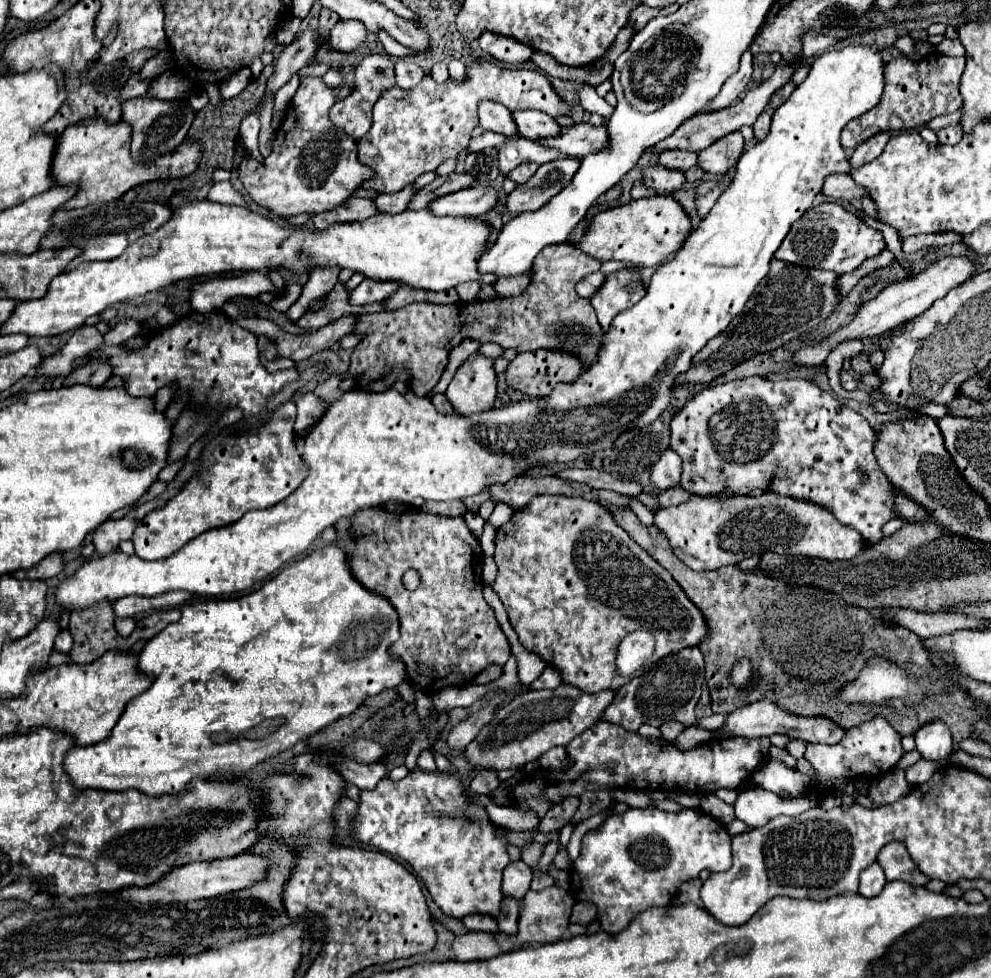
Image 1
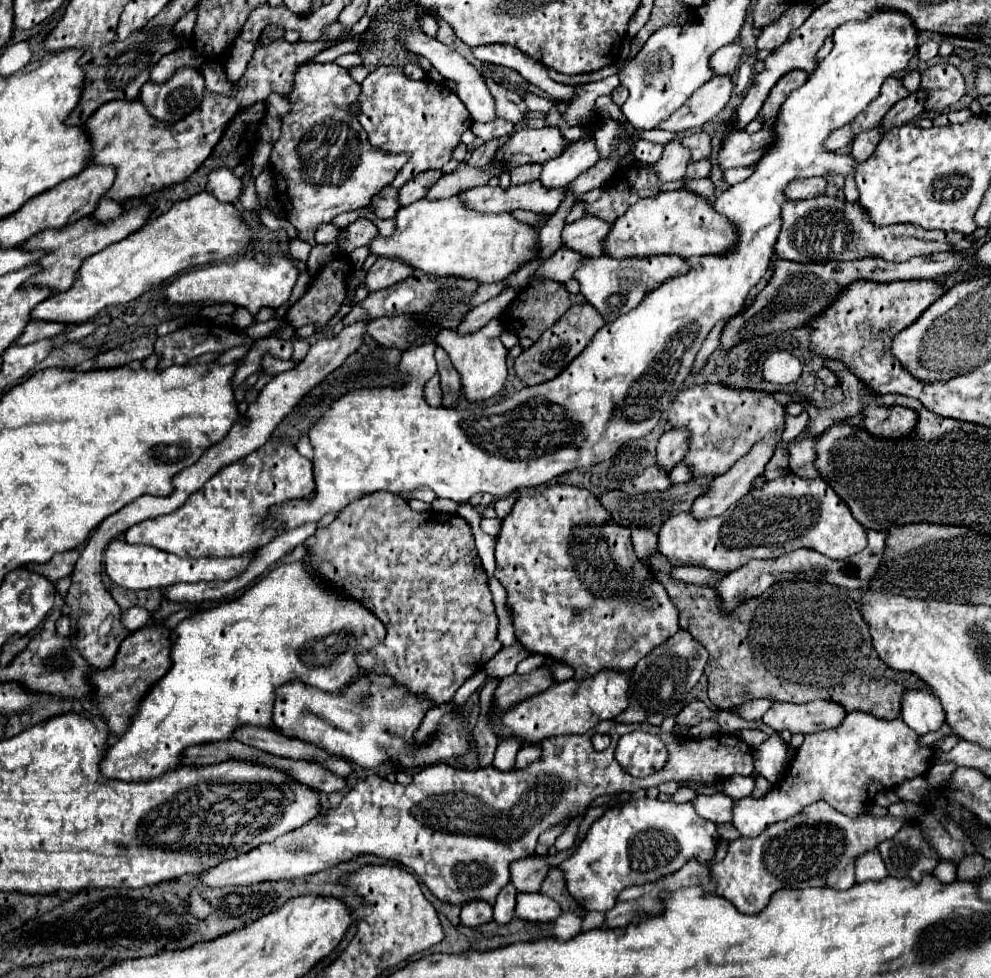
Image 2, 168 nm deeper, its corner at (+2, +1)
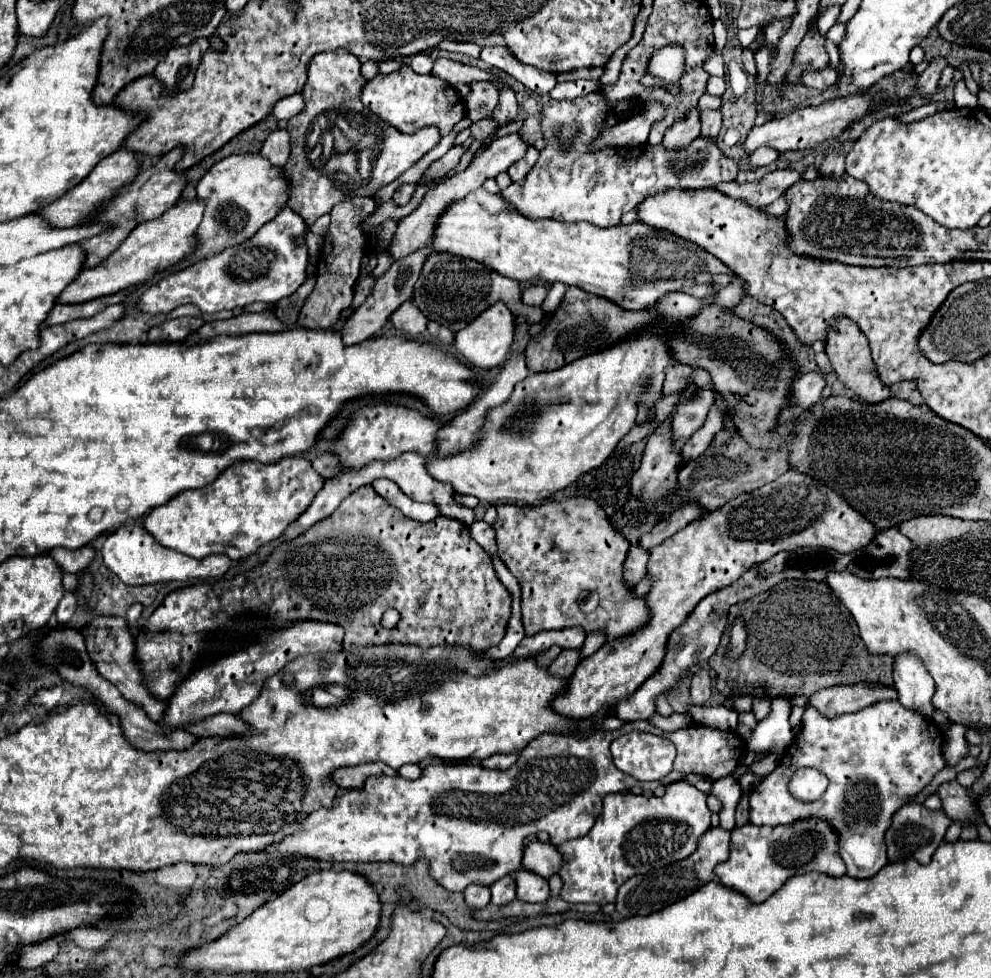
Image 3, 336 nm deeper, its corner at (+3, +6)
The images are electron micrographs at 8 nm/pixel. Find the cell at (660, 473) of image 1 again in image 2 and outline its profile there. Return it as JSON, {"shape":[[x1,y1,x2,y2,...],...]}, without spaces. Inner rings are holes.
{"shape":[[672,428,660,436,658,442,658,466,664,470,672,470,684,454,688,452,688,430,686,428]]}

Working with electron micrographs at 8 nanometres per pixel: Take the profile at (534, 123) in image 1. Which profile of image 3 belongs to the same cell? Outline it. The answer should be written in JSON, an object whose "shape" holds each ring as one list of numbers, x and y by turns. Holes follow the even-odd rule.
{"shape":[[479,81,471,85,471,93,465,97,467,117,471,121,487,119,499,103,499,87,493,81]]}

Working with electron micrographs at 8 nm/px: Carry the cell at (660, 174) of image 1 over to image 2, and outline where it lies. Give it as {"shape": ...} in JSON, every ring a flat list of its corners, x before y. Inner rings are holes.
{"shape":[[674,140,664,146,662,160,652,164,652,168,656,170,656,174,660,174,662,182,672,182,672,180,680,180,684,176,688,162,690,162,690,150,686,146,682,146,682,142]]}

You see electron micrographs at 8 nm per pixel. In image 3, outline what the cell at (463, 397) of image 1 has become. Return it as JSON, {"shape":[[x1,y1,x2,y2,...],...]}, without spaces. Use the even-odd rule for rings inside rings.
{"shape":[[495,303,491,309,481,313,471,325,455,333,455,349,475,367,475,369,495,369,505,363,509,347,513,341,513,315,503,303]]}

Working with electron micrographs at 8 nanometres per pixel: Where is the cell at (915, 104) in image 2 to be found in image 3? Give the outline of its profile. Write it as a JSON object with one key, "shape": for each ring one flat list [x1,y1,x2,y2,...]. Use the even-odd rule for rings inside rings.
{"shape":[[937,57,937,59,933,59,931,63,929,63,929,67,919,75,919,79,917,79,917,93,919,95,931,95,931,93,935,93,935,89,937,89,937,83,939,83,939,77,941,77,941,71,947,67,947,61,945,59,941,59,941,57]]}

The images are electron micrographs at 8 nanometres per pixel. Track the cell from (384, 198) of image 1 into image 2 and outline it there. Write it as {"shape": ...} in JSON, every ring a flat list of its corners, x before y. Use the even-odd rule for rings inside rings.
{"shape":[[428,170,424,174,418,174,416,178,412,178,410,182,406,182,400,188,400,206,408,206,420,198,426,196,426,192,434,186,434,182,442,176,442,170]]}

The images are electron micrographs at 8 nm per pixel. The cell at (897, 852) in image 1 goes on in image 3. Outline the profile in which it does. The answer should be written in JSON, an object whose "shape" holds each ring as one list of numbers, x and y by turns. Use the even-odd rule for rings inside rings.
{"shape":[[909,803,903,805,891,821,891,827,885,833,885,845,887,845,887,855,891,863,905,863,907,859,915,859,921,865,927,865,935,853,935,849,941,845,943,835,947,827,951,825,951,819,943,811,929,811,919,803]]}

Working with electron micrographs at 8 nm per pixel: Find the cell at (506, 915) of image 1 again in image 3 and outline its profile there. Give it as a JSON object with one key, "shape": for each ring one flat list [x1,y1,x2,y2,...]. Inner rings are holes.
{"shape":[[511,875,501,877,491,885,491,903,493,905,507,905,515,899,515,879]]}

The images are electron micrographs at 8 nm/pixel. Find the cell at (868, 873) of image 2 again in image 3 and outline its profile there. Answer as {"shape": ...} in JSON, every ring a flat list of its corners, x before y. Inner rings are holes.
{"shape":[[897,699,877,701,869,707,863,707,861,711,855,711,851,715,841,715,835,719,827,719,825,715,817,713,813,707,807,707,803,715,803,729,795,735,793,745,781,757,775,771,765,775,753,787,749,797,749,823,777,827,777,825,787,825,791,821,807,819,807,817,827,819,839,833,841,857,847,865,849,877,859,877,859,879,873,877,877,871,881,871,887,865,883,835,891,825,891,815,901,805,905,805,909,797,915,797,925,785,929,785,931,779,945,767,943,755,941,755,943,741,945,741,943,731,935,725,935,721,929,721,905,709,903,705,897,703],[803,767,813,767,825,773,829,779,827,791,821,795,821,799,813,803,797,801,789,793,791,777,795,775,797,769,803,769]]}

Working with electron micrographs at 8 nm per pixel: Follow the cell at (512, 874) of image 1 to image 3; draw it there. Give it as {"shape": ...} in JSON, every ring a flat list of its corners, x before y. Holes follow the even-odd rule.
{"shape":[[533,841,525,847,521,865,523,865,523,869,533,871,535,875,539,875,543,879,549,879,551,875,555,875,559,871,561,857,559,857,555,845]]}

